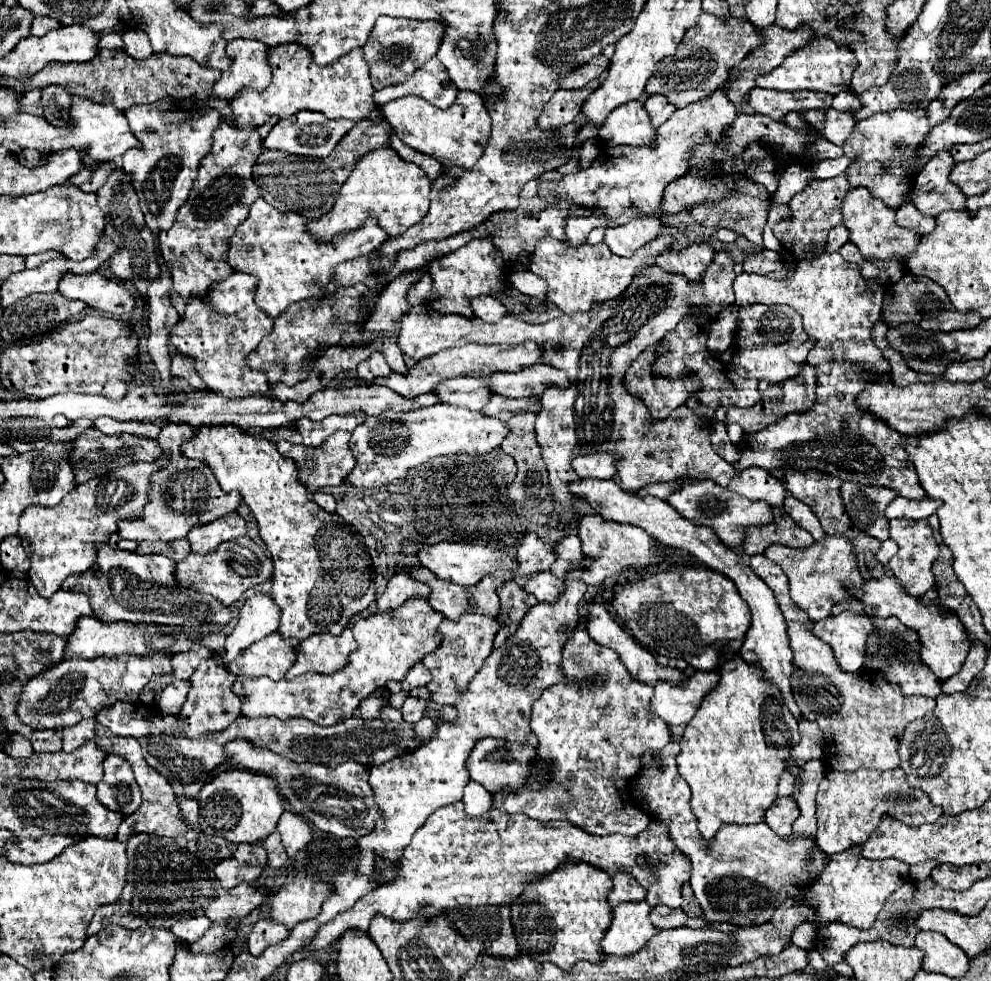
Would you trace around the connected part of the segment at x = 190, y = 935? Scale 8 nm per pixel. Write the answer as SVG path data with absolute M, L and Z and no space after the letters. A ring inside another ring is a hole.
M191 917L173 923L171 933L183 941L195 941L199 935L203 935L203 931L207 931L207 927L211 927L211 921L207 917Z

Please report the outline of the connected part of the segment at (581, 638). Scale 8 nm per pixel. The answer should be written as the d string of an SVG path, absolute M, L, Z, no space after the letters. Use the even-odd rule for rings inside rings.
M589 585L581 601L577 631L563 649L561 669L565 681L547 687L533 703L531 731L539 739L539 755L551 765L553 781L541 785L539 775L533 773L533 781L519 791L493 795L493 807L503 807L507 813L525 813L541 823L569 821L589 835L621 833L635 837L651 819L627 801L625 787L639 771L641 755L669 743L669 729L649 709L653 687L633 679L619 655L595 643L583 629L587 621L585 607L593 603L599 591L601 585ZM581 681L589 681L591 687L579 687Z

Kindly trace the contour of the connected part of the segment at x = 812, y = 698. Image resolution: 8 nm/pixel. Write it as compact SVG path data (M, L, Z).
M753 555L751 569L773 589L785 617L789 649L793 651L795 663L795 671L791 675L793 695L803 717L821 727L831 751L831 769L855 771L859 767L871 767L887 771L899 767L899 735L903 735L911 721L921 719L931 711L935 707L935 699L923 695L903 699L903 695L899 695L899 687L891 687L891 683L873 673L845 673L837 665L831 647L813 635L813 621L809 615L791 603L789 583L783 569L765 555Z

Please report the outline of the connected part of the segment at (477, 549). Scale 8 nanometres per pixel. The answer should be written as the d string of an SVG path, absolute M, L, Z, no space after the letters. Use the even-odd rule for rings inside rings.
M437 543L437 545L427 545L421 547L419 551L419 561L423 567L433 571L439 579L463 585L463 587L475 587L485 575L497 571L497 569L517 569L517 561L511 559L503 551L495 551L487 545L475 545L475 543Z

